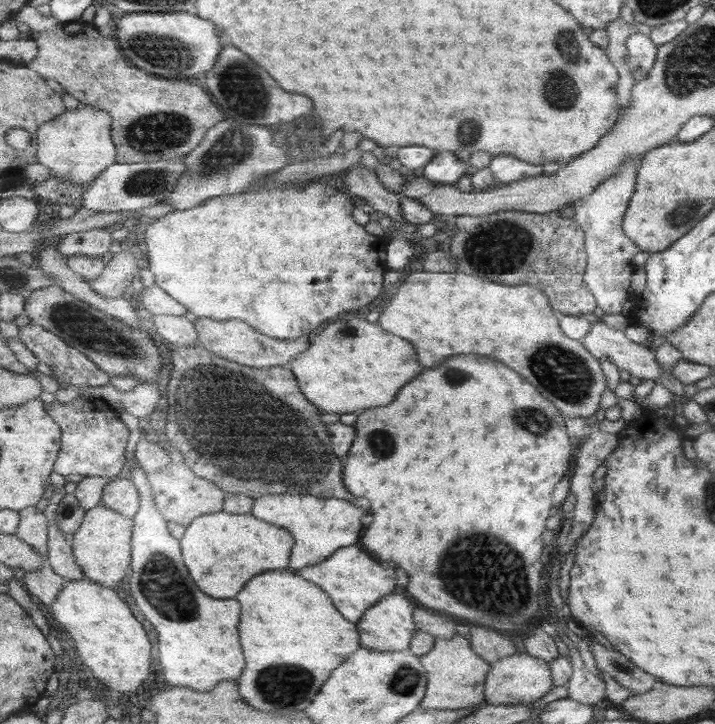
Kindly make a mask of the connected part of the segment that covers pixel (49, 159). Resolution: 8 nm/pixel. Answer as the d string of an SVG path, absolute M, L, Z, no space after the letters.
M82 103L79 108L71 110L67 109L61 117L53 119L51 122L47 122L39 127L37 138L38 163L47 167L51 171L50 176L62 178L63 180L66 180L65 182L73 182L73 184L75 184L75 186L79 186L79 188L89 187L104 170L107 170L112 165L115 165L116 159L118 158L118 151L116 150L115 142L111 136L111 120L112 116L108 112L105 112L93 105Z

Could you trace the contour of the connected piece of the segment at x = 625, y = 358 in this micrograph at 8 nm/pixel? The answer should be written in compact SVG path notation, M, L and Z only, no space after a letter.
M601 320L590 322L589 332L581 343L587 350L607 356L617 368L640 380L653 380L660 375L653 347L646 347L625 337L623 331L605 325Z

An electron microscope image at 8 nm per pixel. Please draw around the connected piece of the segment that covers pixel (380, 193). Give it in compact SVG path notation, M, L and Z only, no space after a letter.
M357 167L346 173L342 172L346 193L365 199L374 210L389 216L395 224L408 222L402 213L403 196L389 191L375 171L366 167Z

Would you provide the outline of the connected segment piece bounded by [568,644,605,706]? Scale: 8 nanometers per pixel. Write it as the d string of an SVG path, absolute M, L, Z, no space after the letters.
M569 644L569 651L572 674L568 683L568 698L591 706L597 704L605 697L604 682L585 670L573 644Z

